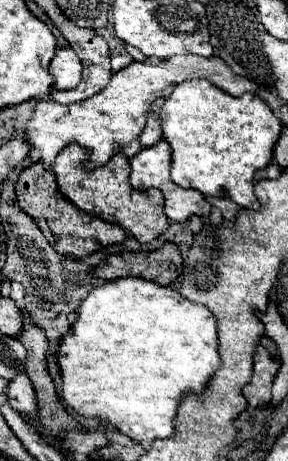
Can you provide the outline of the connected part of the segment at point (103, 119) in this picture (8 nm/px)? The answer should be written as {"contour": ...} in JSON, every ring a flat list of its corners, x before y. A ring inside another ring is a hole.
{"contour":[[186,54,186,56,172,56,168,60,146,58,144,62,132,62,130,66,114,72,108,86,100,94,84,102,62,106,52,100,38,100,34,106,34,116,26,124,26,134,30,138,32,148,40,150,40,162,44,162,46,168,52,166,58,152,70,142,76,142,90,152,90,164,86,168,102,166,110,160,112,154,116,154,120,148,128,146,134,138,140,136,146,118,150,114,150,104,156,98,168,98,168,94,172,94,176,84,192,78,204,78,232,96,258,92,260,88,260,84,244,76,236,76,220,56,204,58,204,56]]}

